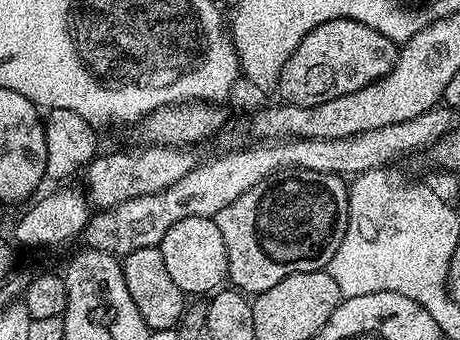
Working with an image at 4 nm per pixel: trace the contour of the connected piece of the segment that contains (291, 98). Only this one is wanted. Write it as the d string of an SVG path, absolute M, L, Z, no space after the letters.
M330 20L309 32L293 50L289 62L281 70L277 85L288 104L317 106L341 94L353 94L393 70L399 61L399 48L394 40L356 20Z

